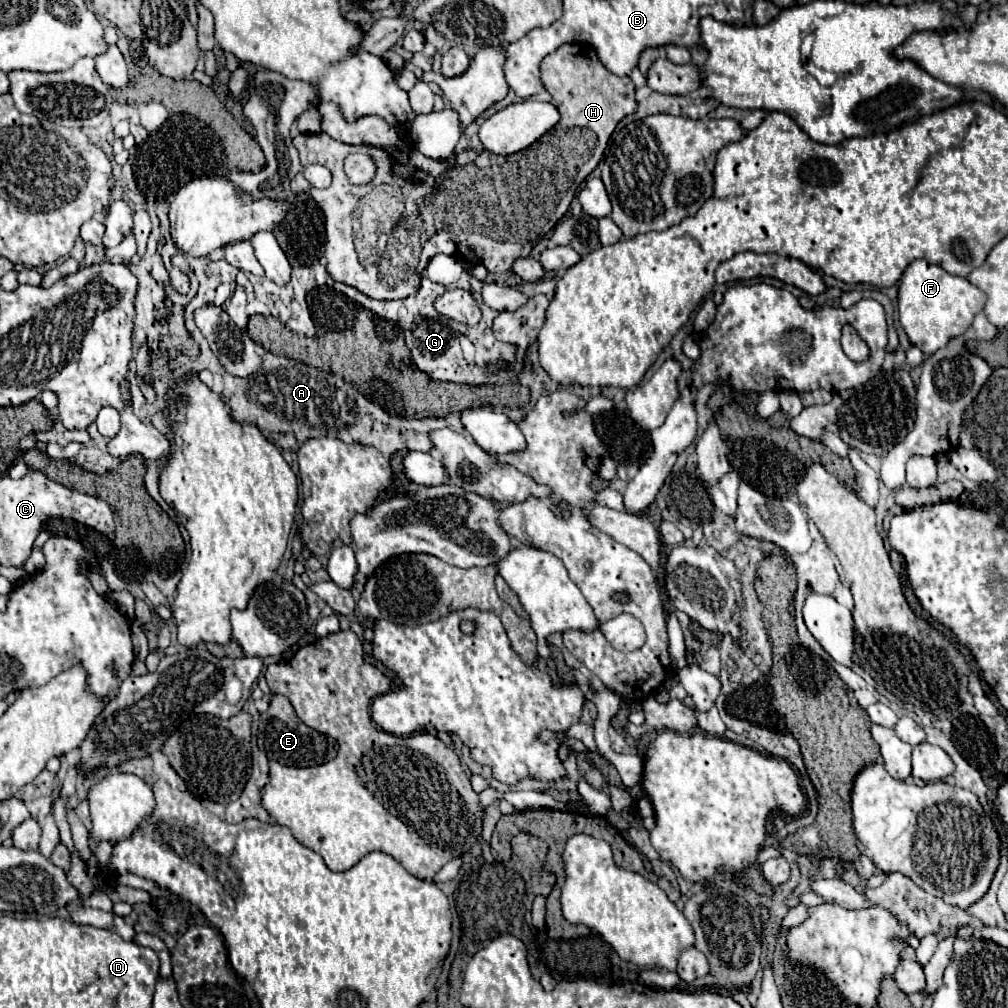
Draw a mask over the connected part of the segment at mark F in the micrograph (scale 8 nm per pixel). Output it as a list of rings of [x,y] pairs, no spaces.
[[[915,260],[907,266],[899,282],[899,322],[911,344],[931,356],[939,348],[947,346],[951,338],[965,334],[965,330],[973,324],[975,314],[983,310],[985,300],[985,292],[973,286],[967,278],[953,276],[941,266],[933,266],[925,260]]]

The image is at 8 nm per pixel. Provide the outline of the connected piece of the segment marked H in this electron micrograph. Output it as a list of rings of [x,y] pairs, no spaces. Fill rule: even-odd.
[[[563,44],[543,60],[541,74],[545,90],[557,102],[561,120],[527,150],[511,156],[489,154],[491,164],[483,168],[475,166],[473,162],[461,162],[459,156],[451,156],[447,160],[431,160],[413,148],[411,166],[415,166],[421,174],[421,184],[413,184],[391,176],[391,160],[379,148],[349,146],[329,138],[325,132],[299,134],[293,138],[303,166],[323,164],[333,174],[333,182],[325,190],[315,190],[303,174],[297,174],[291,180],[291,192],[309,194],[325,214],[325,258],[329,276],[337,282],[357,288],[365,296],[379,300],[399,300],[417,292],[423,268],[435,254],[459,254],[461,260],[477,260],[483,266],[507,266],[509,270],[517,258],[529,256],[533,244],[539,240],[539,234],[545,236],[569,210],[569,204],[581,182],[599,164],[617,122],[637,110],[631,78],[619,78],[613,72],[607,72],[607,68],[603,68],[601,60],[597,58],[595,48],[589,44]],[[355,152],[371,156],[377,166],[377,176],[369,184],[355,186],[343,172],[345,156]],[[385,182],[399,184],[405,196],[405,212],[399,224],[393,228],[393,234],[389,236],[379,262],[363,266],[357,260],[353,246],[351,212],[359,198]],[[423,204],[427,204],[427,208],[423,208]],[[409,216],[411,220],[407,220]]]

